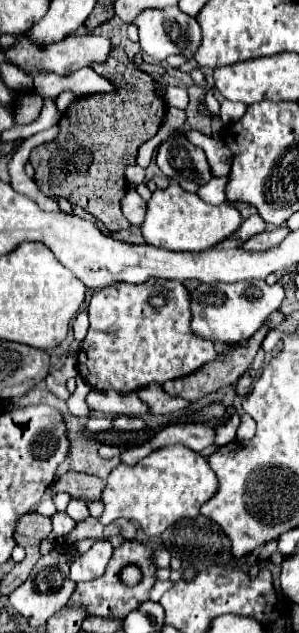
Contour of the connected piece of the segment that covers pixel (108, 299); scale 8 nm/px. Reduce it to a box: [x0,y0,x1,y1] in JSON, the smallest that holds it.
[79,279,217,393]

